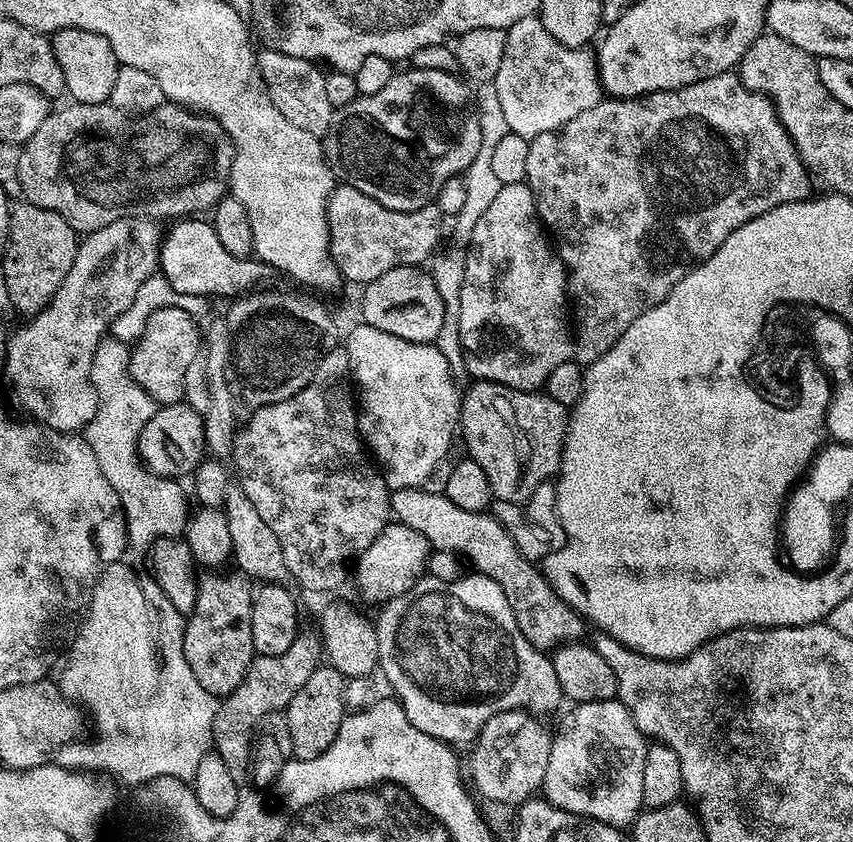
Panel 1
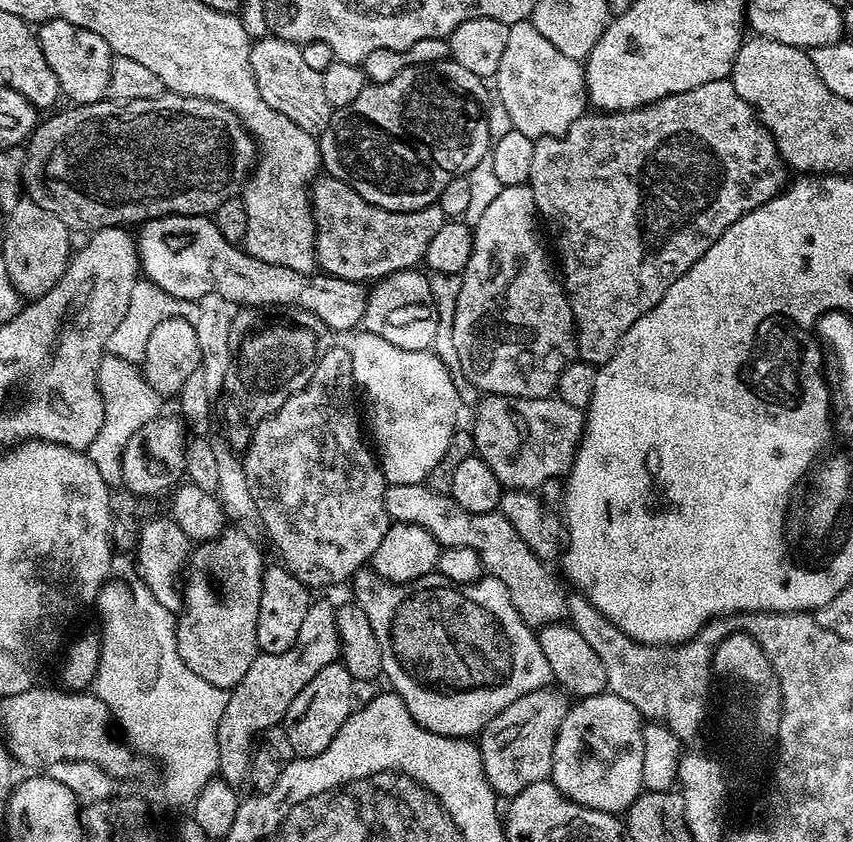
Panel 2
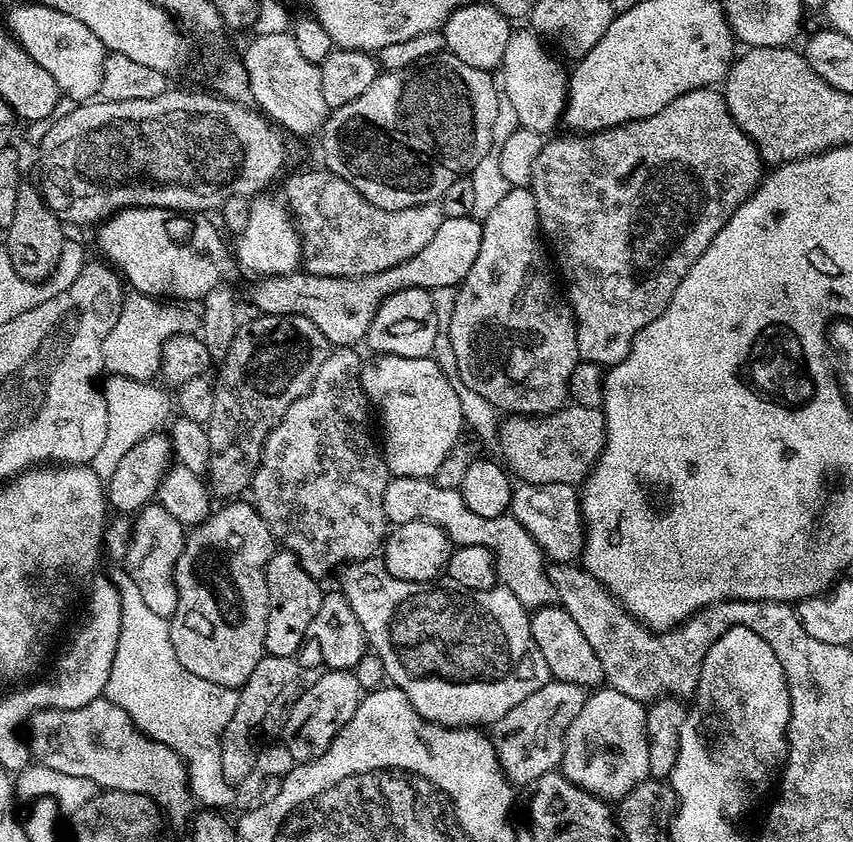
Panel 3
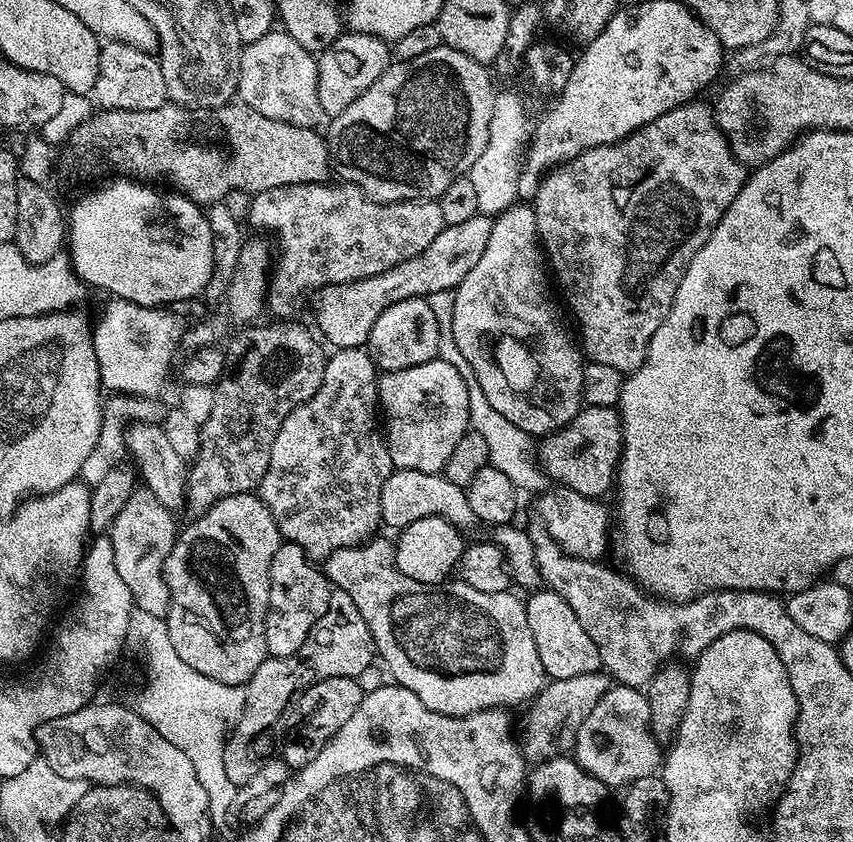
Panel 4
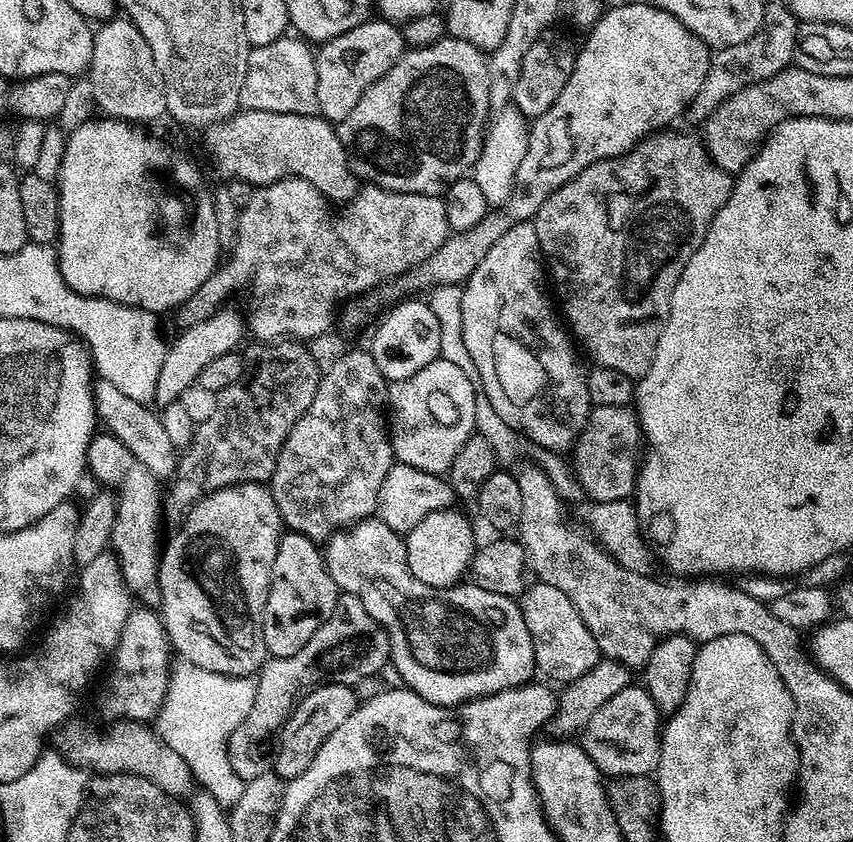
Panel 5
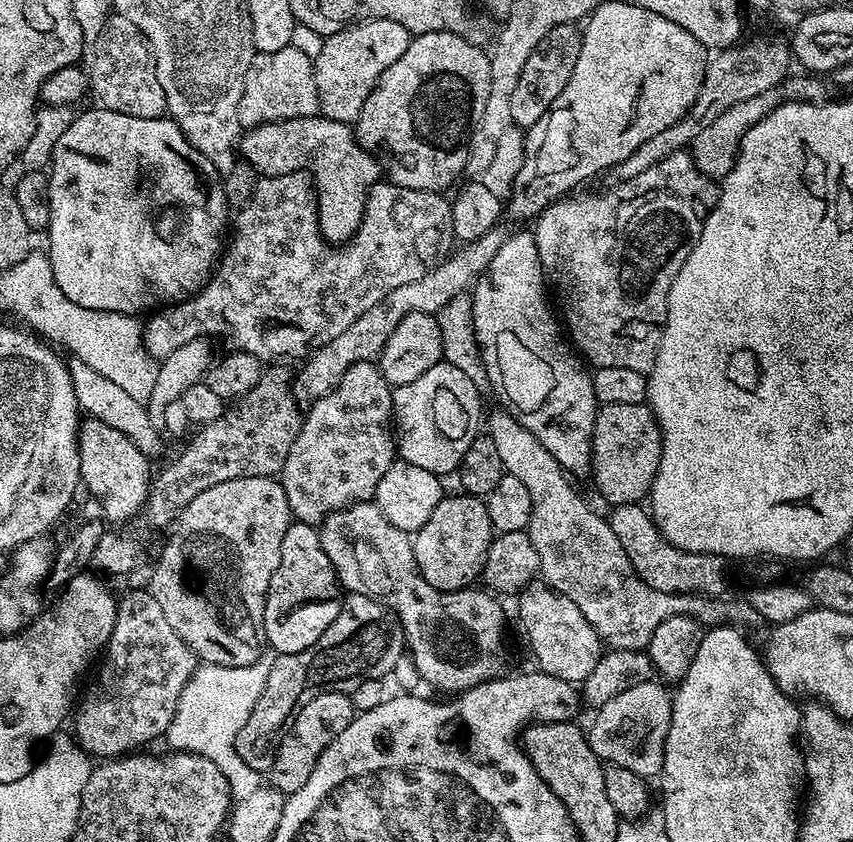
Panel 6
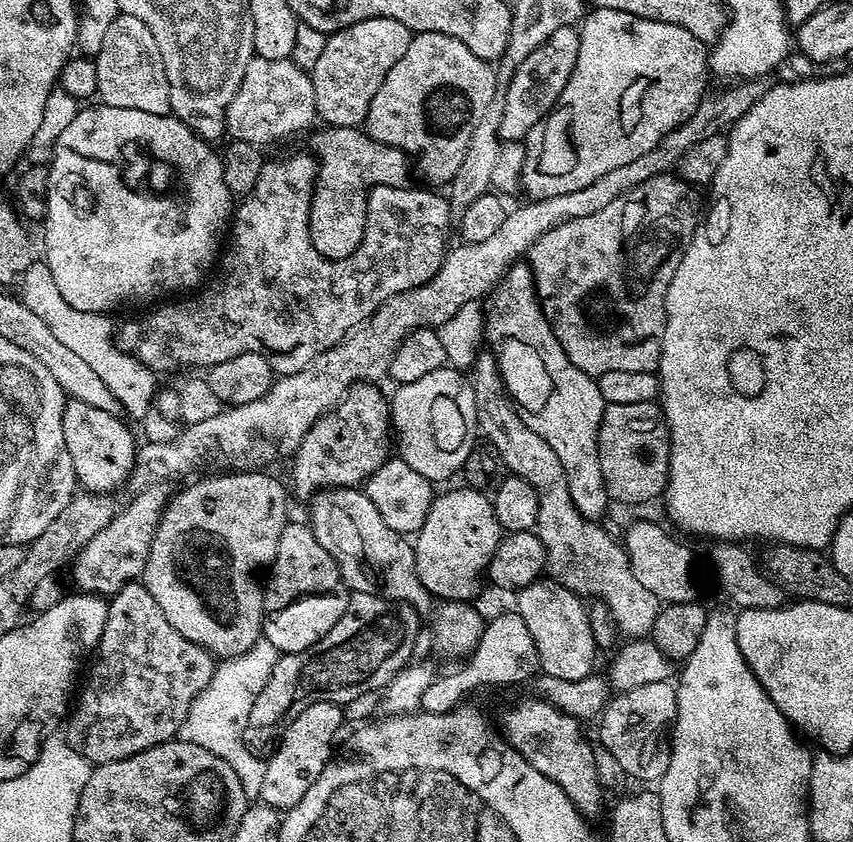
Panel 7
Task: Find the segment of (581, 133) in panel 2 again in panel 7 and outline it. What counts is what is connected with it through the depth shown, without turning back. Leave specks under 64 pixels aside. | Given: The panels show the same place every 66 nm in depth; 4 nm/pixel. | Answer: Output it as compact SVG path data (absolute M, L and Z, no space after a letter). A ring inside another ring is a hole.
M665 174L650 178L642 182L642 186L634 186L626 194L614 198L610 206L598 210L598 214L586 214L586 218L574 218L562 222L557 228L546 230L538 242L528 249L526 253L527 263L532 265L532 277L536 283L536 295L544 308L544 317L550 322L562 350L566 350L566 358L578 370L582 370L588 376L601 376L610 370L642 370L643 372L656 372L660 367L660 355L662 354L662 338L666 330L666 294L670 290L670 282L674 282L674 270L678 270L678 262L682 262L682 254L690 246L697 228L702 223L702 208L700 212L700 196L695 187L681 180L679 175Z

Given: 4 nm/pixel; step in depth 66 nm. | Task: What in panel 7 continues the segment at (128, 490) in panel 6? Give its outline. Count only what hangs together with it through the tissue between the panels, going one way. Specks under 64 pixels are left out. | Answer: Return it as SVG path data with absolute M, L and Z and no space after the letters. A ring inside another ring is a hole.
M69 399L65 403L62 438L66 438L66 450L70 450L70 462L74 462L76 483L85 493L115 493L115 488L129 483L136 467L138 440L118 417L106 410L98 410L98 406L86 406L86 402Z

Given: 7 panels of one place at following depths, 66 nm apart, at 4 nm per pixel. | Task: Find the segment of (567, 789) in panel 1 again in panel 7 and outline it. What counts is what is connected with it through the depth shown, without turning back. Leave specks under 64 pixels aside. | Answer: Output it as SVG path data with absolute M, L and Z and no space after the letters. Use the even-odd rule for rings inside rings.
M650 682L650 686L638 686L638 690L630 690L613 695L604 705L599 717L599 743L614 758L618 758L622 770L633 781L659 781L666 774L666 766L670 762L672 741L670 733L676 719L676 684L672 682Z

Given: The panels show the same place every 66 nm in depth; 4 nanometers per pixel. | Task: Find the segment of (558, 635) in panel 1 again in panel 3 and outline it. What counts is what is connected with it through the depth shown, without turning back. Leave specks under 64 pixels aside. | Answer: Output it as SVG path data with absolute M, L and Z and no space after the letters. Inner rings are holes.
M392 476L388 481L386 486L386 494L382 494L382 506L386 510L386 518L388 519L389 525L395 526L398 524L405 524L407 520L425 520L430 522L434 526L438 526L444 533L447 534L449 541L453 545L459 546L461 544L473 544L474 546L486 546L491 550L493 556L496 557L496 579L499 581L503 587L506 587L510 590L510 594L514 594L514 598L518 598L518 602L522 602L522 606L529 610L535 610L538 608L546 608L557 603L556 599L556 588L550 582L548 577L549 565L546 563L546 557L542 549L539 548L538 542L531 537L526 530L525 526L522 526L515 520L515 518L509 514L499 516L498 518L482 518L479 514L474 514L474 510L470 510L470 506L464 504L464 499L462 494L455 488L447 488L446 486L438 486L435 479L432 478L406 478L405 476Z

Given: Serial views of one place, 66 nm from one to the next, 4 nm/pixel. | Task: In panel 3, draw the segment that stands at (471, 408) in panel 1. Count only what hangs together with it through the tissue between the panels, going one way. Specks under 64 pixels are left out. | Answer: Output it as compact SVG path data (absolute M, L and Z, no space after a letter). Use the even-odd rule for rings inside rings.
M569 403L559 412L550 412L546 416L509 415L499 421L498 443L500 442L499 459L506 465L507 471L517 481L526 484L547 485L568 483L583 485L587 475L596 463L600 449L604 446L604 413L600 408L587 408Z

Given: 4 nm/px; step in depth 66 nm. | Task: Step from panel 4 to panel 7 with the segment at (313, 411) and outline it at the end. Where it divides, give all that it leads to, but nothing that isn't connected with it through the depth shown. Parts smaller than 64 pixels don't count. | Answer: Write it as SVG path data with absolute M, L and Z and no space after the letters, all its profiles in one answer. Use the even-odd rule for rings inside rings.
M376 382L353 384L342 399L337 402L302 438L295 456L291 457L292 488L300 496L311 498L326 488L360 488L390 458L390 400L380 393L381 385Z

